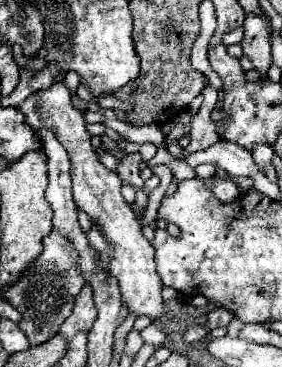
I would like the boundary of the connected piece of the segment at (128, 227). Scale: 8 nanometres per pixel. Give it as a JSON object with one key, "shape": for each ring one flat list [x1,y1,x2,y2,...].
{"shape":[[54,83,46,91,36,91,30,95,18,109,26,115,26,123,30,123,32,129,52,129,58,137,58,141,66,147,72,167,72,185,74,185,74,199,76,205,88,213,88,217,94,221,94,225,102,231,106,241,114,247,114,257,110,261,110,273,118,279,120,291,122,291,122,305,128,307,130,313,148,315,152,319,158,319,164,313,162,305,162,281,156,273,154,265,154,247,150,241,142,235,142,227,138,225,132,207,124,201,120,189,122,181,114,171,108,171,96,157,96,151,90,143,90,133,86,131,84,113,72,105,70,91,64,83]]}

